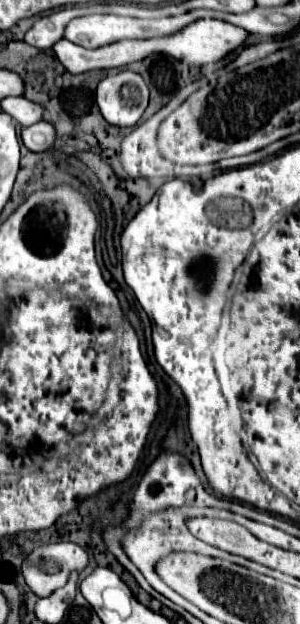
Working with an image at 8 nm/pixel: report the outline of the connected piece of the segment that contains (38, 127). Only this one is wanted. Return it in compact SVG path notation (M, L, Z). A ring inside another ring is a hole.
M39 122L39 124L33 124L33 126L23 128L21 130L21 138L23 138L23 144L31 152L45 152L45 150L53 148L55 128L49 122Z

